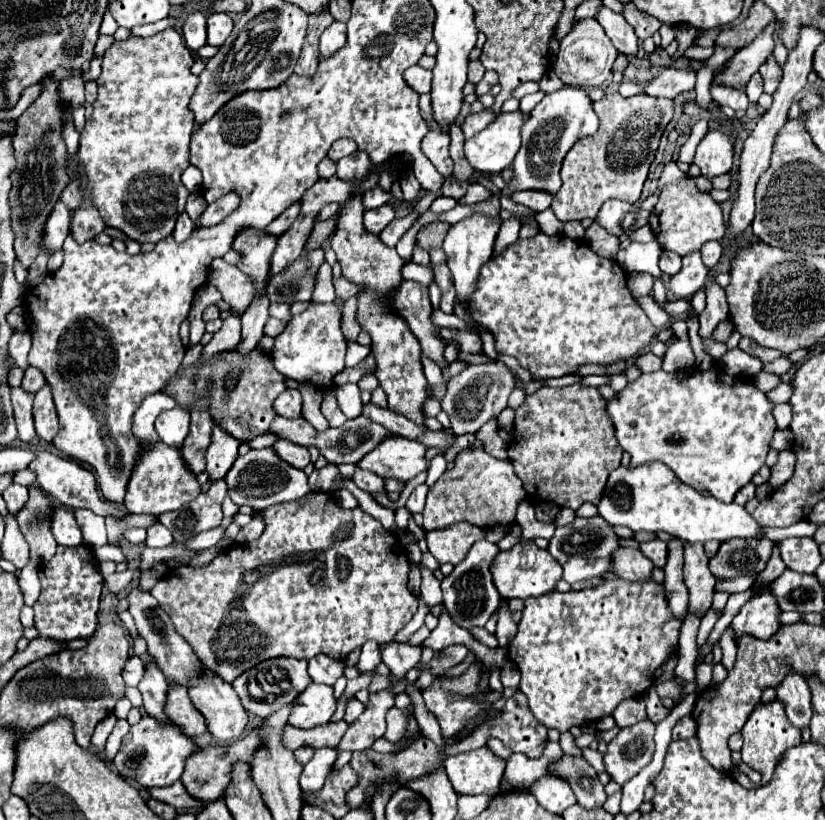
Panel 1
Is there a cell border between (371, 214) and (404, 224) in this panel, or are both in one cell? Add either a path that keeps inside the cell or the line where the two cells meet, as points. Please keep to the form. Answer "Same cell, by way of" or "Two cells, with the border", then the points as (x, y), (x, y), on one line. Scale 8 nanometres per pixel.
Two cells, with the border (378, 236), (396, 217)

